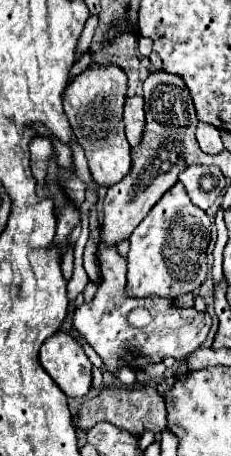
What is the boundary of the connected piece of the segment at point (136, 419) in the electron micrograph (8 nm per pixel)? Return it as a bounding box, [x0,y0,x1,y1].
[74,385,167,437]

